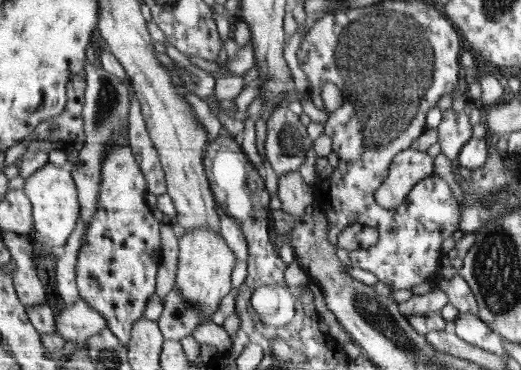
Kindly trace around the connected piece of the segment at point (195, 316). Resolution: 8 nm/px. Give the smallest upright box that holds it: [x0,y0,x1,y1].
[156,289,202,341]

